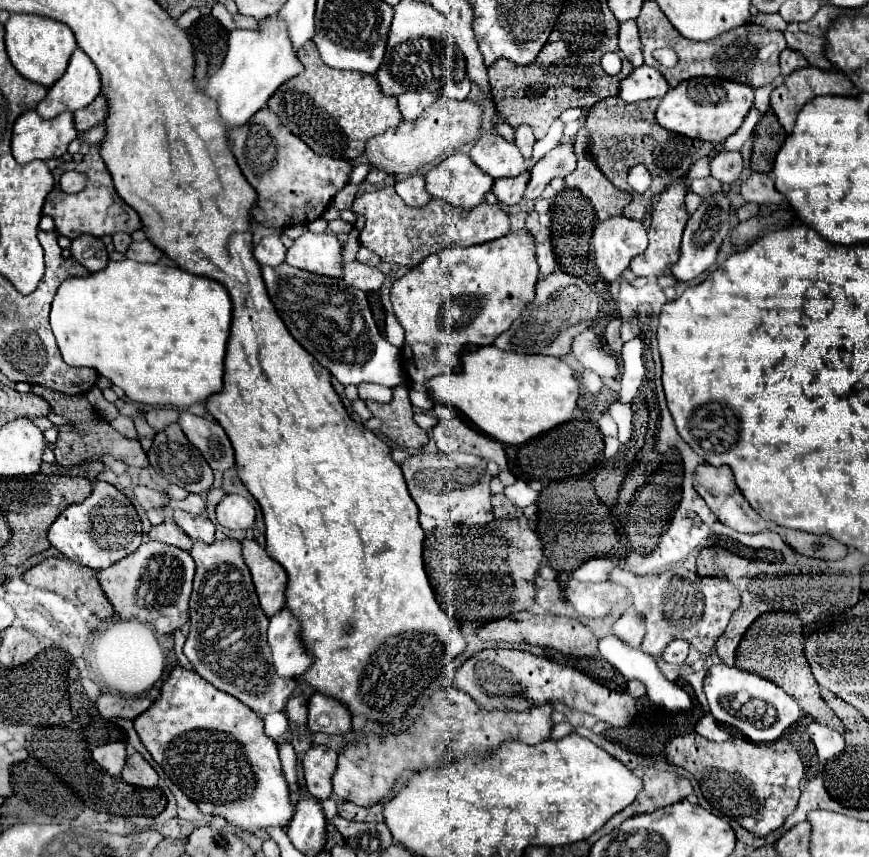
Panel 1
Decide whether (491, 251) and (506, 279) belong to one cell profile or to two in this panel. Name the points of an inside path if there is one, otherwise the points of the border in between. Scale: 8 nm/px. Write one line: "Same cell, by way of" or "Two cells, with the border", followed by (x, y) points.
Same cell, by way of (494, 267)

